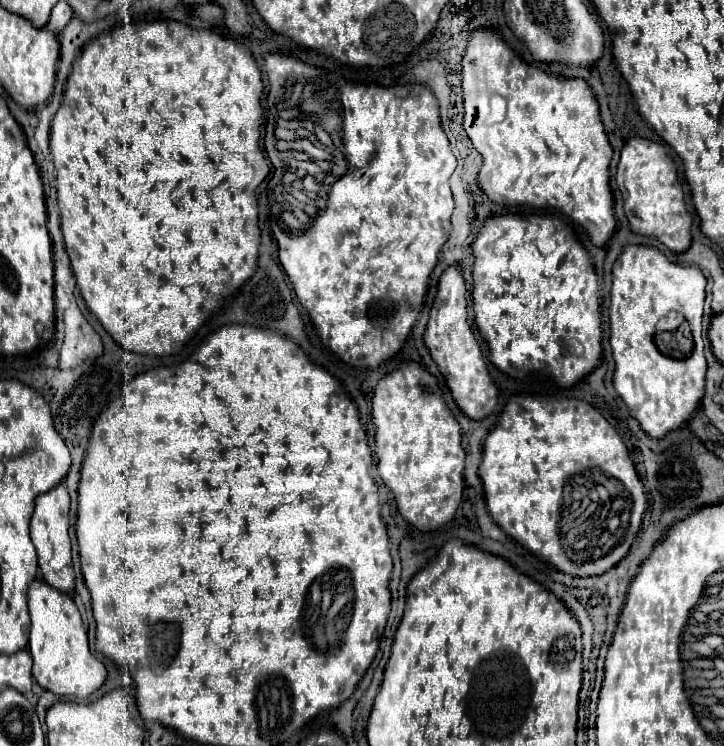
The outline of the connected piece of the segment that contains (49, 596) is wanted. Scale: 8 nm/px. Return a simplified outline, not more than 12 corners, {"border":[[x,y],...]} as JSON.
{"border":[[28,591],[32,677],[56,695],[90,697],[106,667],[90,653],[70,595]]}

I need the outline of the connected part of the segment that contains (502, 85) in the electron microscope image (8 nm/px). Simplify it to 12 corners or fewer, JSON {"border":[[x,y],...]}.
{"border":[[494,31],[462,61],[464,129],[498,205],[616,231],[600,107]]}

